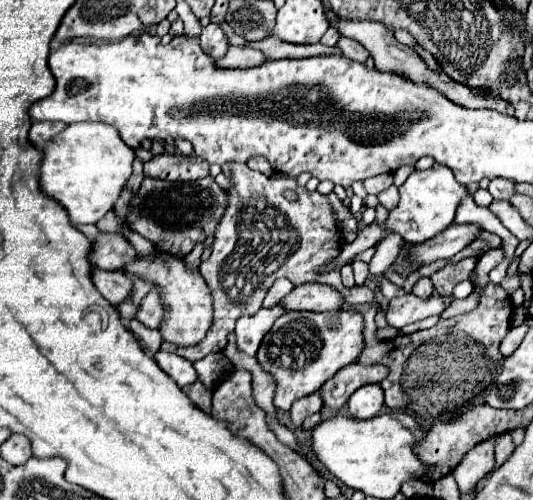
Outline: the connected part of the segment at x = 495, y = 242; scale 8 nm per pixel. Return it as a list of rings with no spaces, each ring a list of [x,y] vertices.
[[[479,230],[477,240],[485,240],[491,248],[503,248],[501,236],[497,236],[497,234],[493,234],[493,232],[487,232],[487,230]]]

